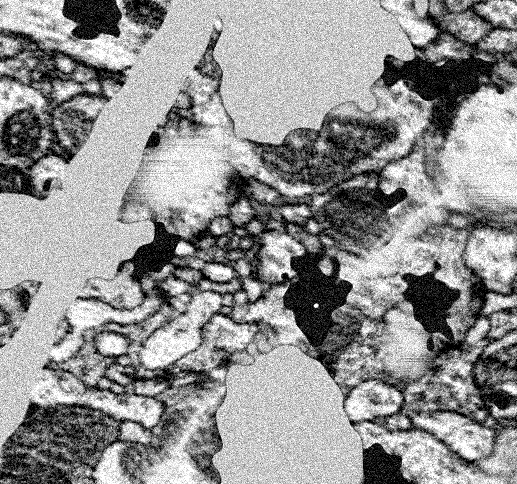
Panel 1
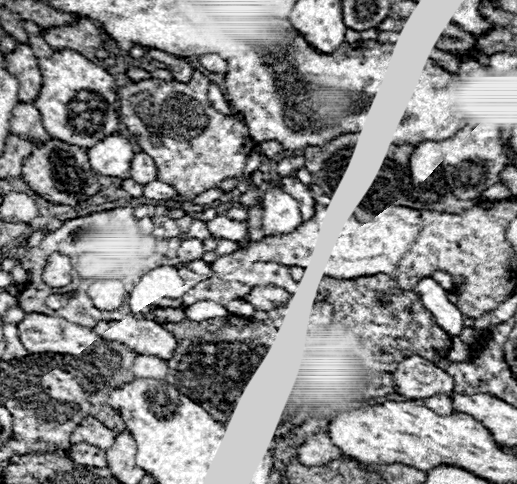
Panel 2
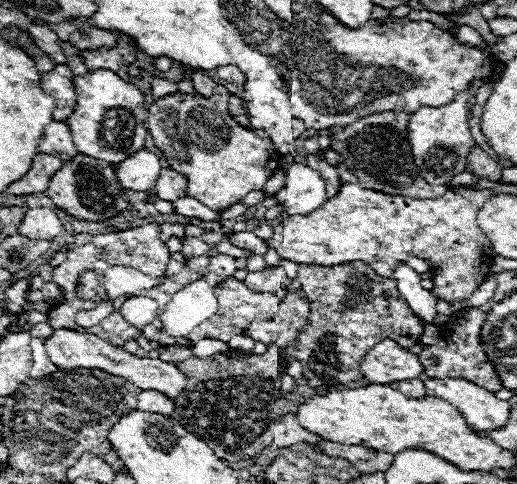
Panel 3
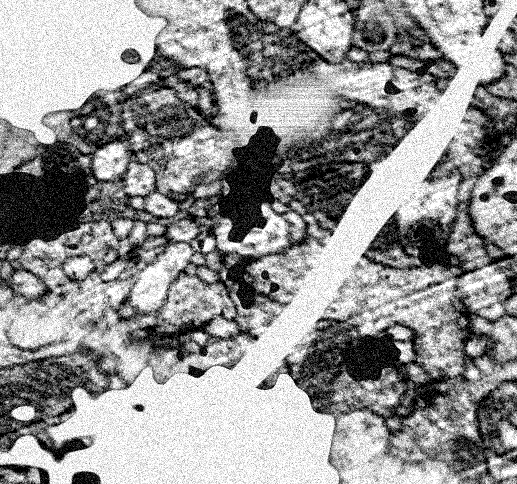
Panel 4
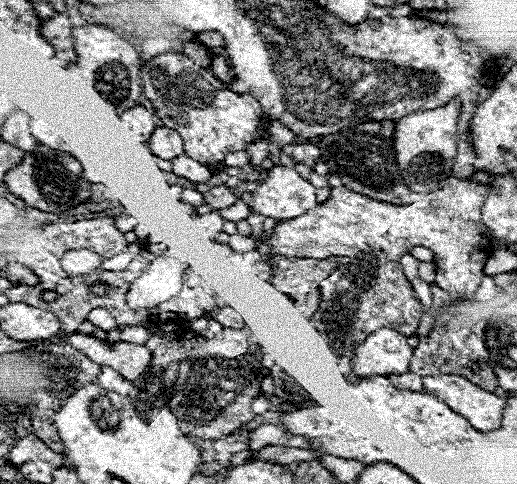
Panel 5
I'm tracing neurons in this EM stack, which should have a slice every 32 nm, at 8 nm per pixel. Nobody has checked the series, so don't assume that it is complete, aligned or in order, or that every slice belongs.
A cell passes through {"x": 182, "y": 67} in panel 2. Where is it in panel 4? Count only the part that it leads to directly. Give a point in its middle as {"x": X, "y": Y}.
{"x": 187, "y": 92}

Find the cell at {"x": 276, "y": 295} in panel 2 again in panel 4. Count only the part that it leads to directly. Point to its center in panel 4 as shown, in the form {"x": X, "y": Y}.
{"x": 222, "y": 329}

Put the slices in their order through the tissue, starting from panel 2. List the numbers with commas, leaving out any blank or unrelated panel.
2, 3, 1, 5, 4

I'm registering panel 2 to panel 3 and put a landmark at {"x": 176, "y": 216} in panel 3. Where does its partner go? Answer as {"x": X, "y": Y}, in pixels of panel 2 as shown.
{"x": 150, "y": 201}

